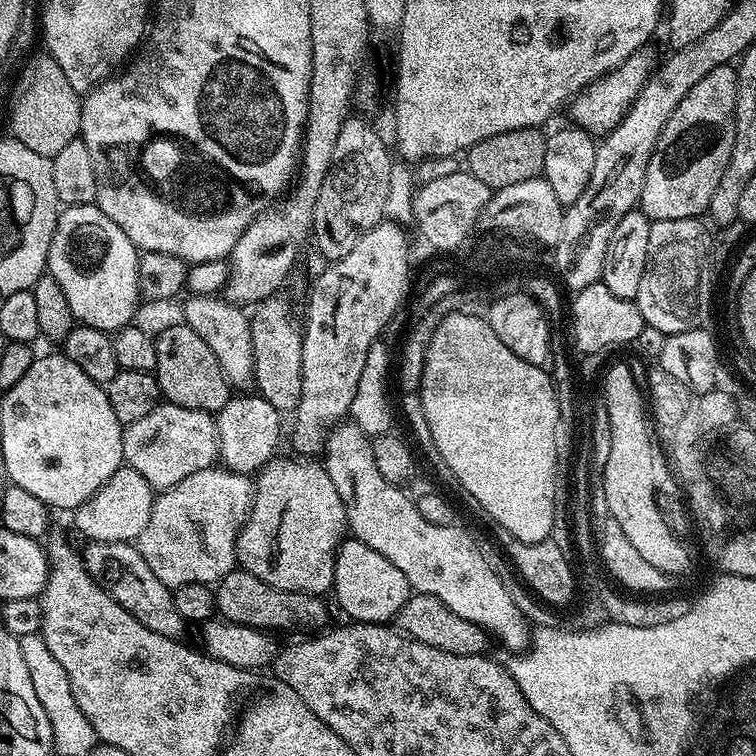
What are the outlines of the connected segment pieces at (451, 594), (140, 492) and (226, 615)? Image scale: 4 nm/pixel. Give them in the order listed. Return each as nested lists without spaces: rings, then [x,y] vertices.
[[[341,422],[333,428],[322,453],[322,463],[330,474],[330,482],[334,482],[334,490],[338,490],[338,498],[342,498],[351,535],[370,546],[370,550],[378,550],[382,558],[390,558],[390,562],[394,562],[394,566],[406,574],[409,589],[425,592],[427,596],[436,596],[450,611],[458,614],[458,618],[464,618],[466,622],[484,629],[493,641],[501,640],[509,648],[509,653],[520,654],[529,647],[530,628],[528,630],[527,618],[520,613],[511,590],[500,581],[499,574],[488,565],[487,558],[472,541],[471,534],[463,532],[456,524],[434,526],[434,522],[426,522],[426,518],[418,514],[415,499],[411,495],[408,497],[403,487],[382,478],[378,465],[374,463],[371,439],[357,424]]]
[[[121,466],[106,478],[106,482],[86,502],[82,502],[74,510],[76,528],[91,542],[134,542],[146,530],[146,522],[150,522],[150,510],[154,499],[154,489],[138,470]]]
[[[233,570],[217,580],[214,585],[216,593],[216,610],[223,619],[269,630],[268,628],[288,628],[291,624],[318,624],[328,618],[328,608],[320,596],[312,596],[308,592],[287,592],[278,590],[262,578],[254,578],[254,574],[243,570]]]

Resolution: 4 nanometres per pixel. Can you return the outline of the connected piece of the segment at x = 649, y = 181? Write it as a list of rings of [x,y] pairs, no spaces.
[[[718,66],[710,70],[710,74],[678,102],[678,110],[670,114],[646,166],[638,205],[649,220],[695,220],[711,209],[711,198],[726,171],[734,145],[737,85],[735,67]]]

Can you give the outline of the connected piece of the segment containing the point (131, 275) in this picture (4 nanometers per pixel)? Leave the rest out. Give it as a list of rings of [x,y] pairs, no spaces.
[[[73,204],[61,211],[46,272],[62,286],[73,321],[109,334],[133,323],[132,315],[142,301],[140,252],[95,204]]]

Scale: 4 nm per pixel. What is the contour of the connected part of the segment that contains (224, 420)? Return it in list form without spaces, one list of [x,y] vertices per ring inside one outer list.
[[[233,394],[226,402],[226,406],[222,406],[222,410],[215,413],[220,439],[219,459],[223,467],[229,468],[232,472],[259,473],[260,469],[277,455],[276,447],[280,444],[282,413],[274,406],[270,406],[266,398],[259,394],[251,395]]]

